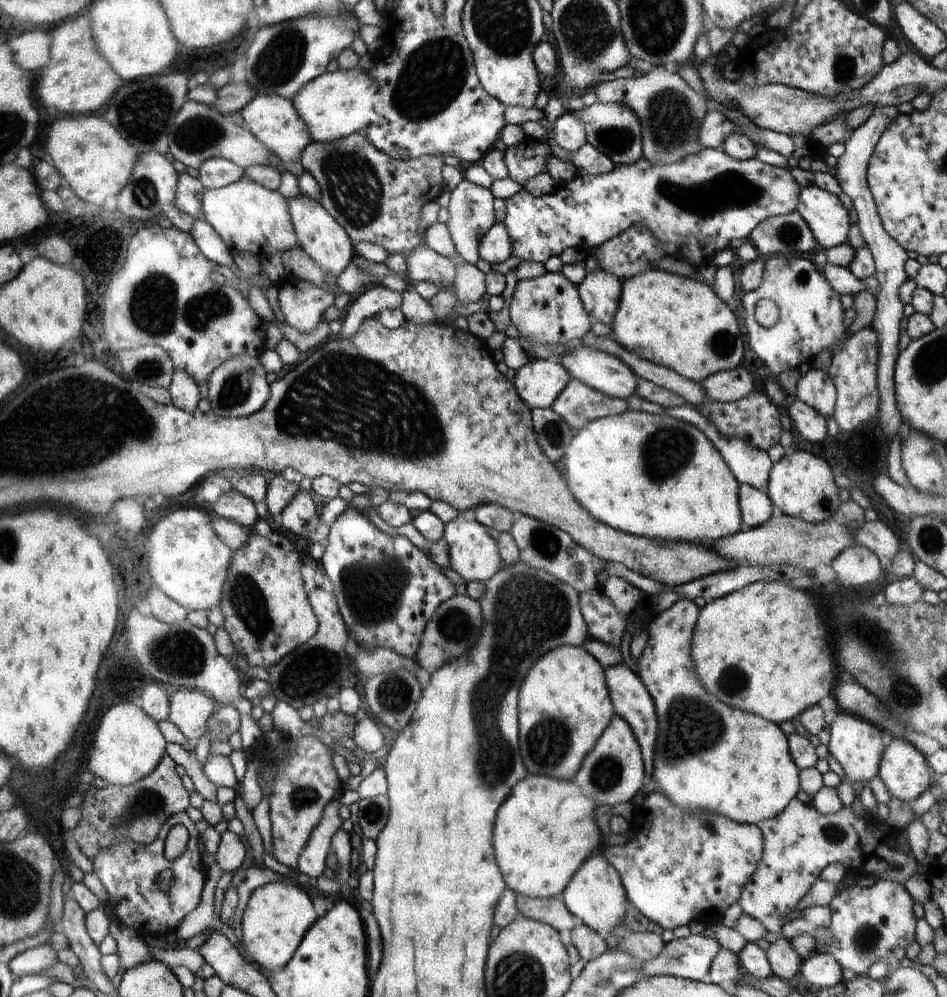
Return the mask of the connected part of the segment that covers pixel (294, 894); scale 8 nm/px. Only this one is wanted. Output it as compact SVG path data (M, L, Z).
M287 882L267 883L251 892L241 918L242 940L258 965L276 971L288 964L316 919L312 897L300 886Z

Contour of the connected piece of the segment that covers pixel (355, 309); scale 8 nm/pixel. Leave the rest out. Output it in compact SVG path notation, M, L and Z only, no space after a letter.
M380 283L372 284L368 290L357 296L352 305L348 306L340 337L347 339L352 336L364 319L373 317L380 311L400 309L406 298L404 294L405 292L392 291Z

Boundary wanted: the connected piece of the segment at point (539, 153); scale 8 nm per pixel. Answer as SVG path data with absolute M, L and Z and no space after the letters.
M526 136L520 144L506 149L505 163L509 178L525 188L530 178L536 178L542 172L549 173L548 160L553 156L548 143Z

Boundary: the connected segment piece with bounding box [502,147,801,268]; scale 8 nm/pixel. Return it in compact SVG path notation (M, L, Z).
M708 147L674 164L653 165L642 157L634 164L618 165L612 172L603 175L593 177L576 174L572 180L557 184L553 192L539 197L522 190L505 199L507 213L502 223L510 237L511 255L521 261L542 264L552 256L560 256L567 248L596 249L632 225L642 225L661 242L667 256L695 262L696 267L700 268L710 264L718 251L729 248L730 240L748 240L752 229L763 220L793 213L800 189L801 186L788 168L769 165L756 158L741 161L732 158L721 148Z

